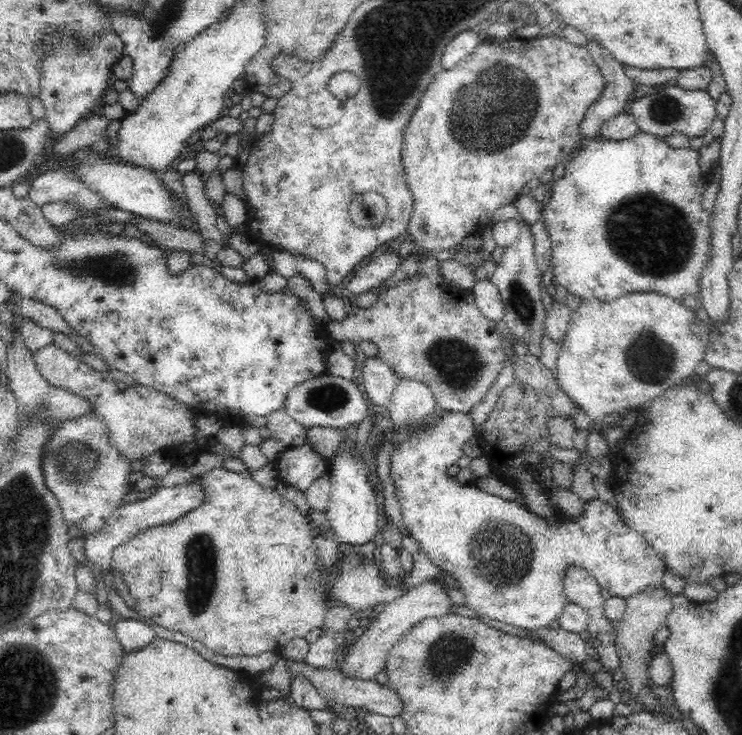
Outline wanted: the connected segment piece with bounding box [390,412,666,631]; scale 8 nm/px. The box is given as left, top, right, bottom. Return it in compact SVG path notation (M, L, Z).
M450 412L428 430L416 430L408 435L408 440L394 452L390 462L395 493L410 537L418 542L432 564L460 582L468 607L490 620L522 630L548 628L568 603L562 582L566 565L583 568L596 579L607 597L628 599L646 587L663 589L661 582L666 570L663 560L639 533L622 525L610 505L598 499L586 502L585 513L579 521L566 521L558 514L556 524L550 528L545 520L534 516L515 501L479 491L474 483L456 483L452 470L463 456L462 445L474 436L474 421L470 414Z

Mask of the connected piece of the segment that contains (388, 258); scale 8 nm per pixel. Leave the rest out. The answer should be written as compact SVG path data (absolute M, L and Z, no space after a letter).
M396 252L380 255L365 268L353 273L352 278L346 284L346 290L355 297L358 297L360 294L378 287L382 282L390 279L394 272L396 272L401 264L399 257Z

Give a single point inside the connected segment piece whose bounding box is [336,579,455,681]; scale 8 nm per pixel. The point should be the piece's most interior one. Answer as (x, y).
(429, 599)

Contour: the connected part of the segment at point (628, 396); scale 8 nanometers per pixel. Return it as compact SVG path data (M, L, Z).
M635 293L614 302L584 300L571 314L569 330L557 358L554 375L562 391L596 425L610 416L626 413L628 408L640 409L650 405L670 388L690 378L696 366L704 360L709 334L709 324L703 324L696 311L663 295Z

